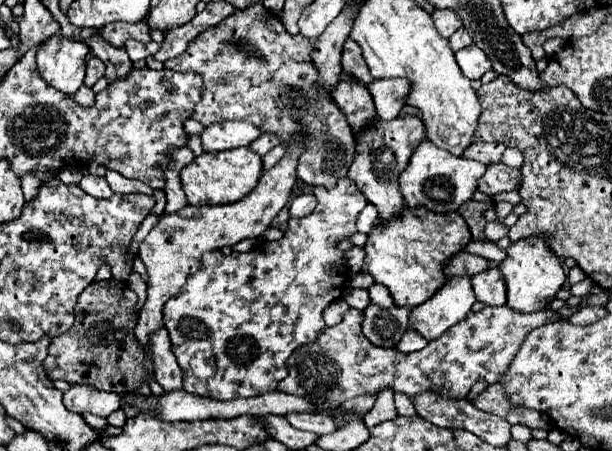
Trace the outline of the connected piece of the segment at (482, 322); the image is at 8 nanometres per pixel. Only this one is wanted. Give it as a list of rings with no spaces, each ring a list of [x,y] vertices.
[[[486,306],[482,312],[470,312],[466,320],[458,322],[454,328],[444,332],[444,336],[428,342],[426,348],[404,354],[396,348],[378,348],[366,340],[362,334],[362,320],[364,312],[350,308],[342,322],[336,326],[326,326],[318,340],[314,344],[304,344],[302,348],[294,350],[288,360],[288,376],[278,384],[280,392],[288,392],[294,396],[306,396],[306,400],[314,400],[314,404],[326,404],[326,408],[334,408],[334,404],[342,404],[350,398],[356,398],[360,394],[378,394],[382,388],[390,388],[392,392],[402,392],[410,400],[422,392],[438,394],[440,398],[454,398],[462,400],[470,392],[470,388],[476,382],[486,382],[488,386],[496,384],[500,376],[506,374],[506,368],[510,368],[514,356],[518,354],[518,348],[526,340],[528,332],[532,332],[538,326],[544,326],[548,322],[558,322],[560,316],[554,310],[542,310],[542,312],[512,312],[510,306]]]

